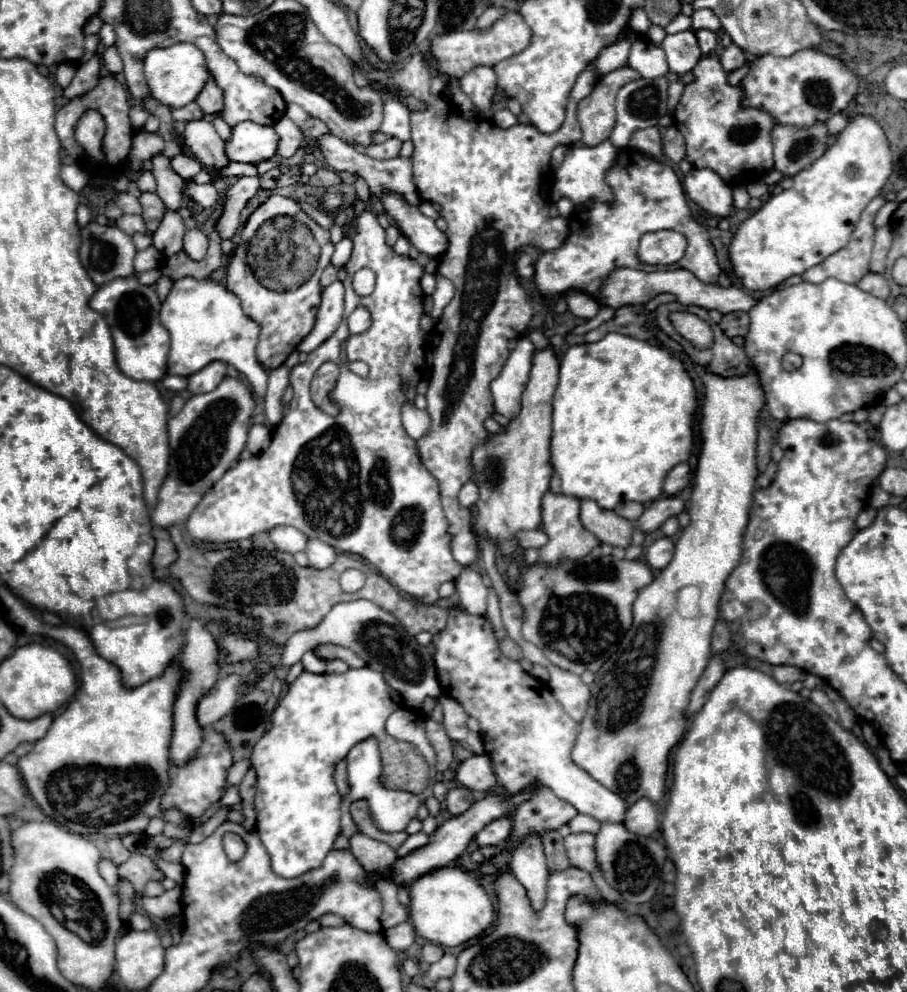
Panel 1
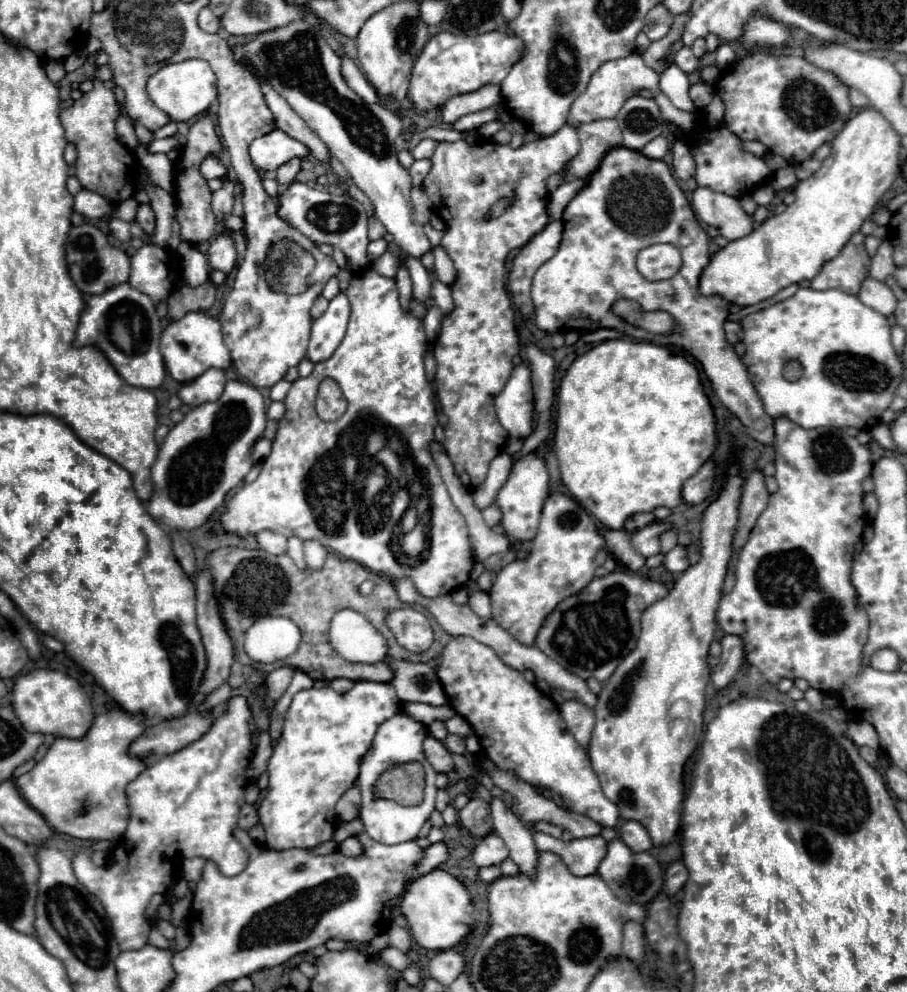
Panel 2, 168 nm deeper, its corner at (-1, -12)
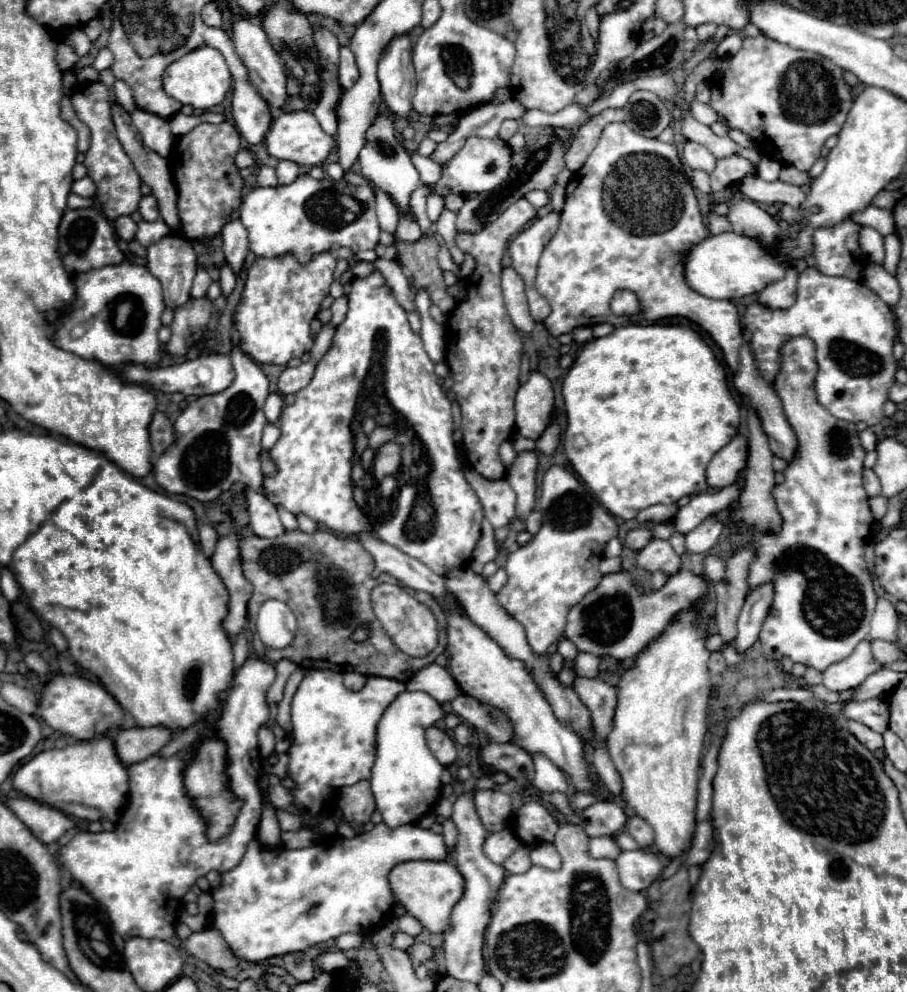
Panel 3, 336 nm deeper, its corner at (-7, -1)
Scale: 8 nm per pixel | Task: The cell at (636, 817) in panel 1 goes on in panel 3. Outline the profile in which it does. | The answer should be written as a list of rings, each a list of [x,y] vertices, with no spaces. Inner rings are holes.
[[[637,815],[629,817],[627,833],[639,843],[639,847],[651,847],[653,845],[653,829],[647,825],[647,821],[643,821]]]

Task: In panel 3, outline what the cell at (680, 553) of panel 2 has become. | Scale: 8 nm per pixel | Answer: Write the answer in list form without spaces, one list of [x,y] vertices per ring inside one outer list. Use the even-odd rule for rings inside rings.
[[[707,517],[697,529],[693,529],[685,535],[687,553],[707,553],[715,545],[721,529],[723,529],[723,525],[715,517],[711,517],[711,519]]]

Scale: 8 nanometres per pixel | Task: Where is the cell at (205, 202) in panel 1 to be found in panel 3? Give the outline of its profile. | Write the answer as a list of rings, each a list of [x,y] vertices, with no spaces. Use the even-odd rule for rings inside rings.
[[[299,175],[289,185],[279,187],[257,187],[241,203],[241,223],[249,233],[251,251],[257,257],[277,257],[283,253],[295,253],[295,257],[305,263],[311,255],[321,251],[331,251],[335,247],[351,247],[351,251],[375,249],[379,241],[379,223],[375,215],[375,197],[371,185],[349,185],[345,181],[313,179],[311,175]],[[333,193],[351,195],[355,201],[363,203],[363,213],[353,223],[337,221],[323,207],[321,199]]]

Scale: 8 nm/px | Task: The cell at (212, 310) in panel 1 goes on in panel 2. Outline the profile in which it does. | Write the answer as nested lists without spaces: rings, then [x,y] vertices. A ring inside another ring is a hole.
[[[189,312],[181,320],[171,322],[161,336],[161,354],[165,358],[165,366],[177,382],[189,382],[195,376],[201,376],[209,368],[229,368],[231,356],[227,346],[223,344],[221,324],[205,312]]]

